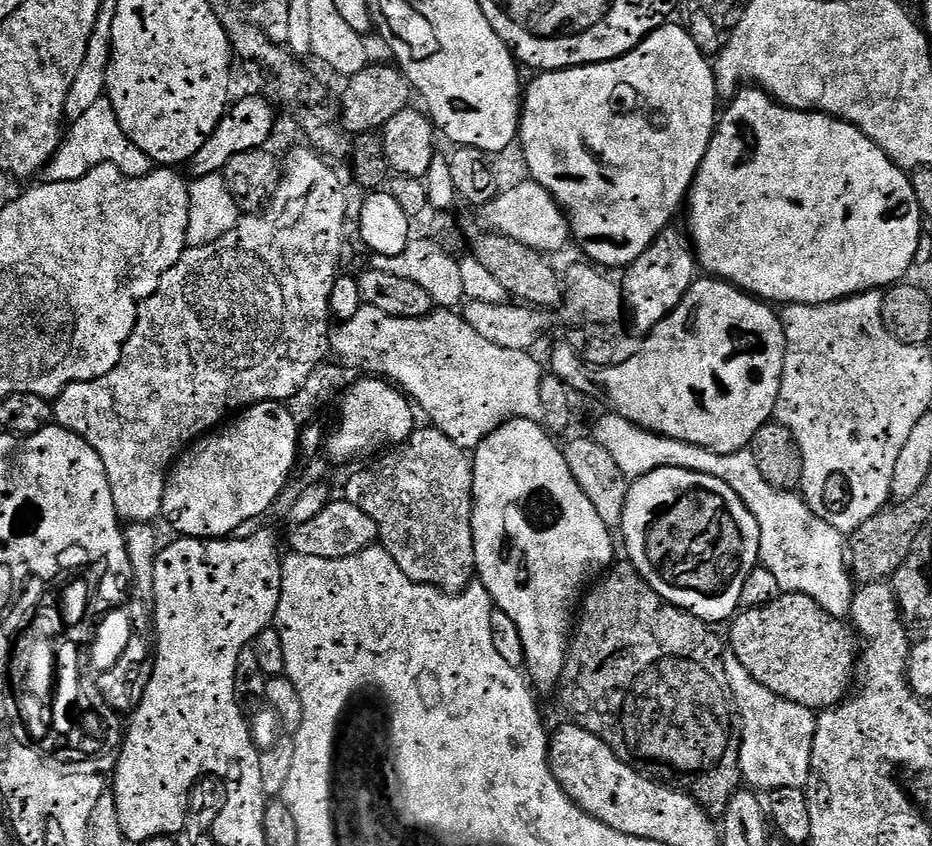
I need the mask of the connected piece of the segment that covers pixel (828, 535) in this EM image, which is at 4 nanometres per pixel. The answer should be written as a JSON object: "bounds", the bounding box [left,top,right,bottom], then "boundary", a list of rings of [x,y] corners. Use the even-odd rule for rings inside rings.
{"bounds":[704,450,856,615],"boundary":[[[709,450],[704,458],[714,460],[712,476],[722,478],[725,487],[738,493],[751,512],[755,514],[760,530],[759,556],[761,563],[777,576],[783,591],[785,593],[798,592],[813,597],[832,615],[837,615],[842,612],[842,609],[845,611],[851,605],[856,588],[852,586],[853,577],[850,573],[849,563],[848,566],[846,564],[848,544],[843,532],[836,529],[822,514],[821,516],[816,514],[798,496],[799,493],[774,487],[767,480],[759,457],[753,451],[745,450],[730,455],[720,455]]]}

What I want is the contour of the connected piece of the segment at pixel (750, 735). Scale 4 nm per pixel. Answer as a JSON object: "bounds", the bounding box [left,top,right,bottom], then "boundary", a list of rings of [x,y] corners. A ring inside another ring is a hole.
{"bounds":[730,670,818,790],"boundary":[[[744,670],[731,677],[730,688],[738,701],[739,711],[740,708],[744,711],[744,736],[742,732],[739,737],[741,777],[747,783],[749,780],[753,784],[749,785],[756,790],[807,789],[808,779],[812,776],[812,748],[814,752],[814,741],[818,736],[818,720],[816,724],[812,717],[815,716],[813,709],[803,708],[793,700],[777,696]]]}

